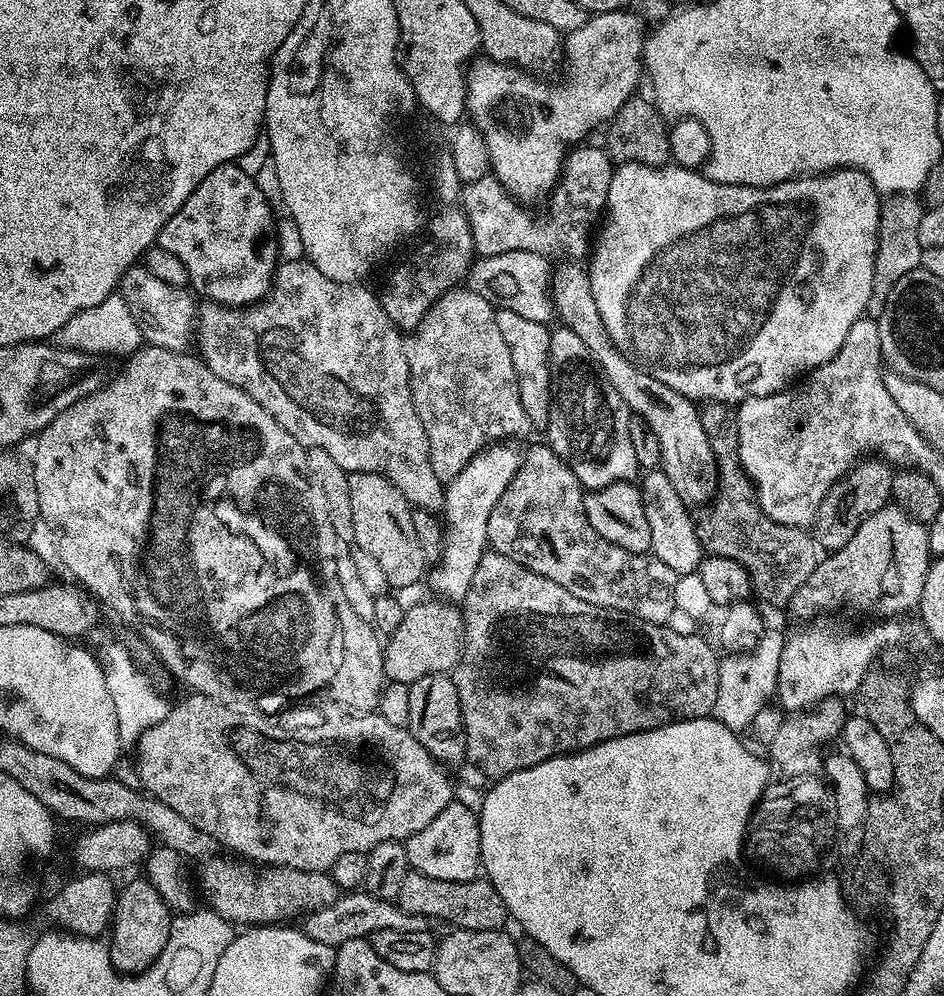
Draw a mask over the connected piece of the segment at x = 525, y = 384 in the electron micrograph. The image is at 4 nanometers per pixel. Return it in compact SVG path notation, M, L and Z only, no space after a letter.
M499 309L496 314L498 331L502 334L506 347L510 349L510 362L514 362L514 378L518 378L518 399L522 402L522 410L526 410L526 418L533 424L547 425L552 401L552 379L550 378L550 338L552 332L549 325L530 322L530 318L522 318L522 314L514 314L514 310Z

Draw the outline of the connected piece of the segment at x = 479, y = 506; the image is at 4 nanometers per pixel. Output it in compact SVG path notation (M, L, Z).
M497 442L488 445L481 450L453 480L447 481L444 489L444 506L442 509L442 531L444 533L444 543L442 545L442 555L431 569L430 580L432 576L432 588L437 597L443 598L448 602L463 602L466 594L470 590L470 582L474 582L474 570L478 570L478 562L482 559L488 543L488 523L490 522L490 510L498 506L498 498L502 498L502 493L506 491L506 486L518 474L520 461L522 459L521 449L516 449L517 445L512 442Z

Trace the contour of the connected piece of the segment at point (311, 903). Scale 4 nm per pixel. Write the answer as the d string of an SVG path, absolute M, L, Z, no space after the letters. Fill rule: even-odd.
M220 855L209 857L203 863L200 890L209 902L209 909L236 926L272 926L287 921L284 920L287 916L317 913L332 904L340 894L329 873L269 865L256 876L253 865L240 860L225 860Z

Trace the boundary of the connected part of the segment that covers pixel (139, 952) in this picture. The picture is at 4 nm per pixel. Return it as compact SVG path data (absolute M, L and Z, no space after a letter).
M147 878L132 880L124 889L121 887L117 891L114 915L110 920L110 932L112 928L110 951L112 965L117 972L121 974L145 972L160 957L162 950L166 950L173 919L172 909L166 906L162 894L154 890L154 886Z

